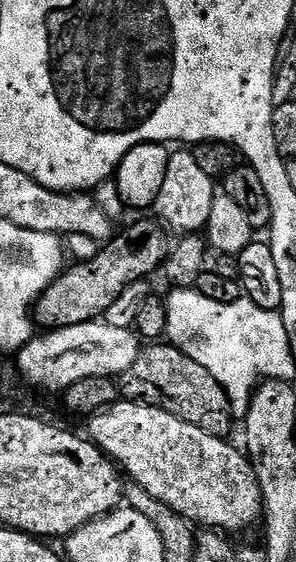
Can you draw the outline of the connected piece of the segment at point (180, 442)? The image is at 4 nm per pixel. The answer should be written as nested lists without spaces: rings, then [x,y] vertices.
[[[118,400],[114,406],[100,410],[88,422],[87,434],[94,446],[108,454],[126,475],[129,473],[136,485],[144,488],[155,500],[167,504],[167,508],[190,523],[202,522],[202,527],[230,532],[229,530],[249,530],[256,522],[258,525],[262,521],[263,499],[253,463],[240,449],[237,451],[229,440],[203,432],[203,428],[195,428],[195,424],[187,424],[187,420],[171,416],[171,412],[124,400]]]

